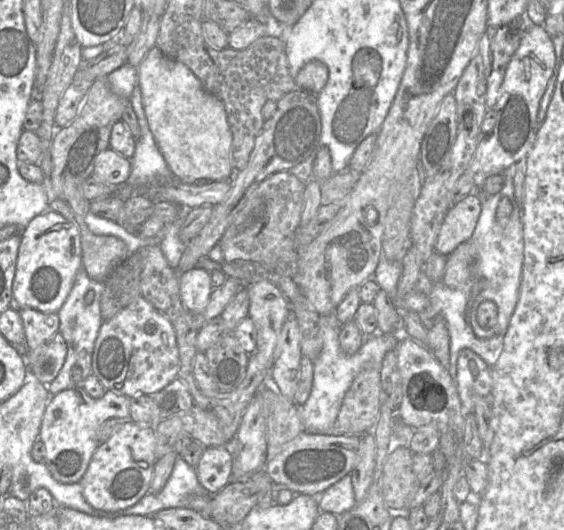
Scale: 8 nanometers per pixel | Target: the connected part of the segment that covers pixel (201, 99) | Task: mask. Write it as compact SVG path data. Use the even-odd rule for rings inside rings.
M156 45L149 50L137 67L137 74L149 128L177 182L206 184L231 179L235 172L230 162L232 133L223 102L206 91L186 65L165 56Z

